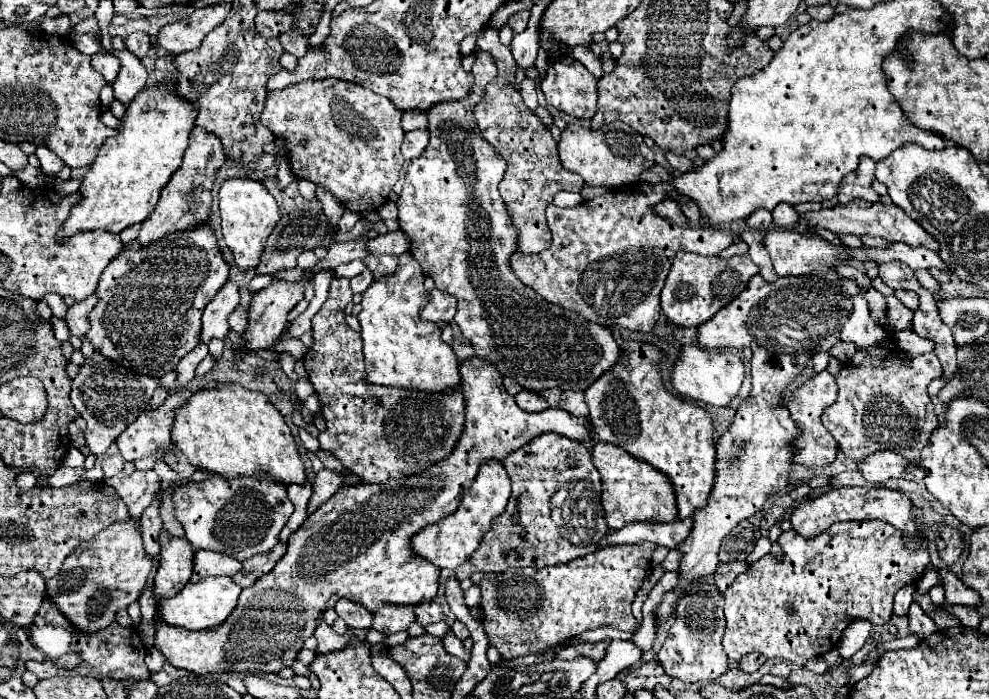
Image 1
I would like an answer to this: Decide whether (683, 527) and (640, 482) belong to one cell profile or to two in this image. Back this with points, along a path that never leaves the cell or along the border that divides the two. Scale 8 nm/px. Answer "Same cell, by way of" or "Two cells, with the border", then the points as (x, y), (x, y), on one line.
Two cells, with the border (609, 529), (619, 530), (620, 528), (626, 526), (626, 524), (631, 524), (632, 522), (639, 521), (673, 522), (678, 517)

